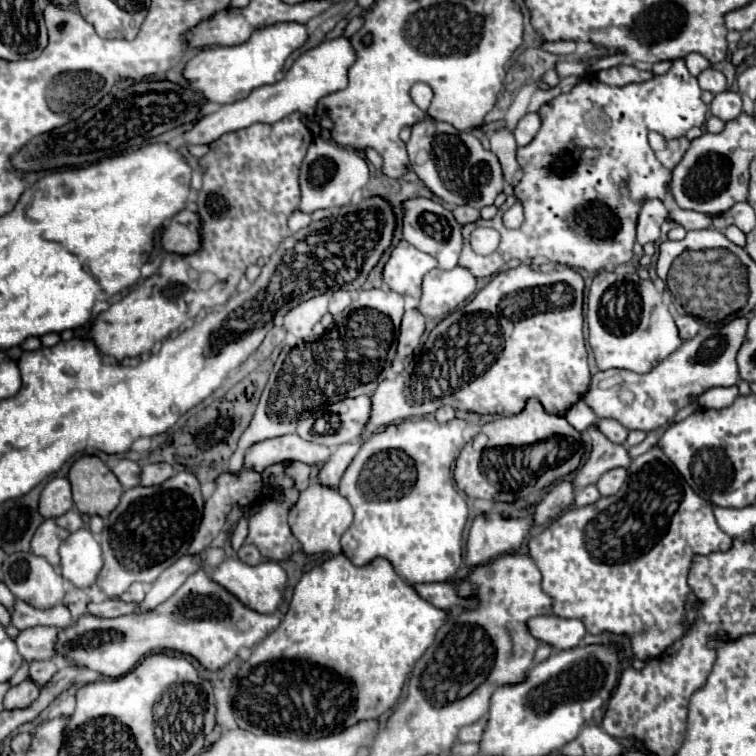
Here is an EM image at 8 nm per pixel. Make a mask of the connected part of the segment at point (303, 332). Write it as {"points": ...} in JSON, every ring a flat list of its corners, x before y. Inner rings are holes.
{"points":[[322,294,322,296,310,298,310,300,298,304,296,308,292,308,284,316,284,326,296,338,306,338,312,334,314,324,320,322,320,318,326,312,328,312,328,294]]}

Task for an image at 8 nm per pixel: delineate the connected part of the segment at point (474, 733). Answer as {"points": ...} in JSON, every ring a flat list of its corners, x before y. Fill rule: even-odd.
{"points":[[484,718,478,720,476,724,464,726,464,728,458,732,458,742,480,742,484,726,486,726,486,720,484,720]]}

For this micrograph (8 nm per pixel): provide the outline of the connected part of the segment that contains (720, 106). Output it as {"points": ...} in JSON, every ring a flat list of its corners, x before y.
{"points":[[730,90,716,94,714,100,710,102,710,112,714,116,718,116,720,120,724,120,724,122,734,120,736,116,742,114,742,98,740,98,740,94,730,92]]}

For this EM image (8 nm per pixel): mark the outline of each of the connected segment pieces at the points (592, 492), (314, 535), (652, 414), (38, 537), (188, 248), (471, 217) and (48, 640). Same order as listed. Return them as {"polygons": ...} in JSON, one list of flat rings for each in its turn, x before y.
{"polygons":[[[594,484,590,486,584,486,576,492,576,506,588,506,588,504,594,504,596,500,600,498,600,492]],[[312,482,298,498,296,506,290,510,290,528,294,536,300,540,302,550,306,554,318,552,332,552,340,554,340,538,352,524,352,506,350,502,338,492,338,488,328,488,320,482]],[[734,318,726,326,706,326,648,374,634,374,628,370,596,372,582,400,596,416,614,418,628,430,650,432,668,426,676,412,692,398,698,398,710,388,738,384,736,354,746,336,746,324,746,318]],[[52,518,44,520,40,524,40,528,36,530,34,538,32,538,32,552,36,556,46,558,52,566,60,564,60,556,58,556,58,546,62,544,62,540,66,540,70,532,66,532,64,528,60,528]],[[182,210,170,220,162,234,162,246,166,252,194,254,200,248,200,216,196,210]],[[456,206,454,208,454,218,458,220,458,224,466,226,470,222,476,222,480,218,480,212,476,208,472,208,472,206]],[[36,626,36,628,22,630,16,638,18,652,28,662,54,658,56,656,54,644,58,640,58,632,60,628,52,628,52,626]]]}

